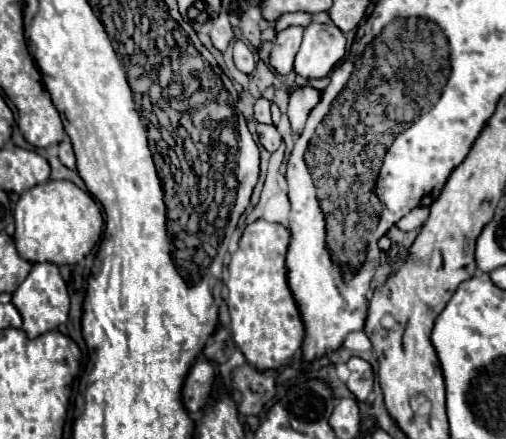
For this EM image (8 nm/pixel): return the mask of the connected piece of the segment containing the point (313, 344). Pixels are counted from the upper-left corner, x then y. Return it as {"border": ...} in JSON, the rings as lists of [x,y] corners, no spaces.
{"border":[[[349,57],[343,65],[335,67],[331,71],[331,83],[329,87],[323,91],[321,103],[311,111],[311,115],[307,120],[307,125],[299,137],[299,141],[293,147],[293,153],[287,161],[287,195],[291,201],[291,211],[289,211],[289,233],[291,233],[291,241],[289,241],[289,249],[287,249],[287,281],[289,281],[289,289],[293,293],[293,299],[297,303],[297,309],[301,313],[303,325],[305,325],[305,341],[303,341],[303,357],[323,357],[329,355],[333,351],[337,351],[347,335],[351,331],[361,331],[365,327],[365,319],[369,313],[369,291],[371,291],[371,279],[375,275],[375,269],[380,264],[381,250],[378,248],[369,249],[367,255],[367,263],[361,267],[359,273],[351,275],[351,279],[345,283],[341,279],[339,269],[331,263],[329,251],[325,249],[325,227],[319,227],[319,219],[317,219],[317,197],[315,197],[315,187],[309,175],[309,169],[303,161],[303,155],[307,151],[309,139],[315,133],[315,127],[323,121],[323,117],[329,113],[330,107],[339,95],[341,89],[345,87],[349,75],[353,71],[353,57]]]}

